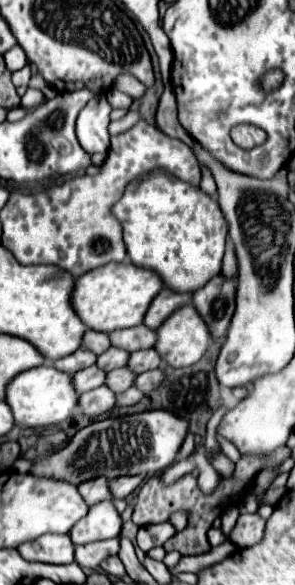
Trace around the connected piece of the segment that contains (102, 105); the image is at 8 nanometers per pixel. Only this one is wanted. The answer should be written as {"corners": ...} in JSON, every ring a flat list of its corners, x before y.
{"corners":[[96,95,78,115,76,137,86,153,106,153,110,147,110,103,106,95]]}

